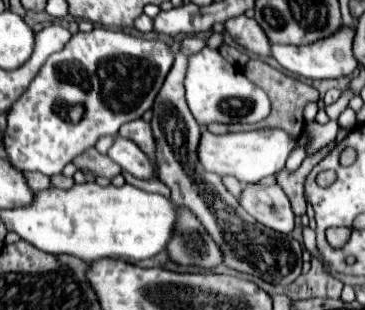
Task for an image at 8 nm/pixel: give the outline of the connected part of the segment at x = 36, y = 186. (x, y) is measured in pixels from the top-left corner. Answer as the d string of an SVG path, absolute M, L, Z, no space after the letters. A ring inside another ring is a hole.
M21 172L25 176L25 182L27 186L33 190L33 192L39 192L39 190L45 190L51 186L49 182L49 176L41 174L41 172Z

